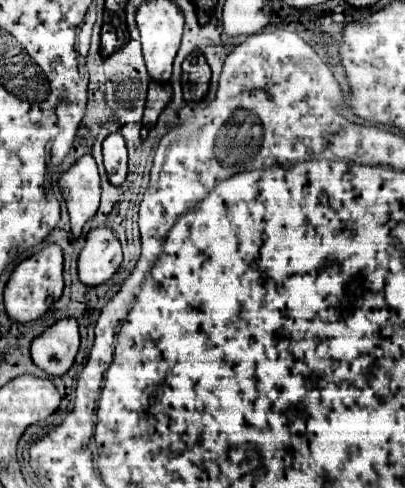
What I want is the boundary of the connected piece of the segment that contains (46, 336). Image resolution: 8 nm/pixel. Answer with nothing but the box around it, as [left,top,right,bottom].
[32,318,78,376]

